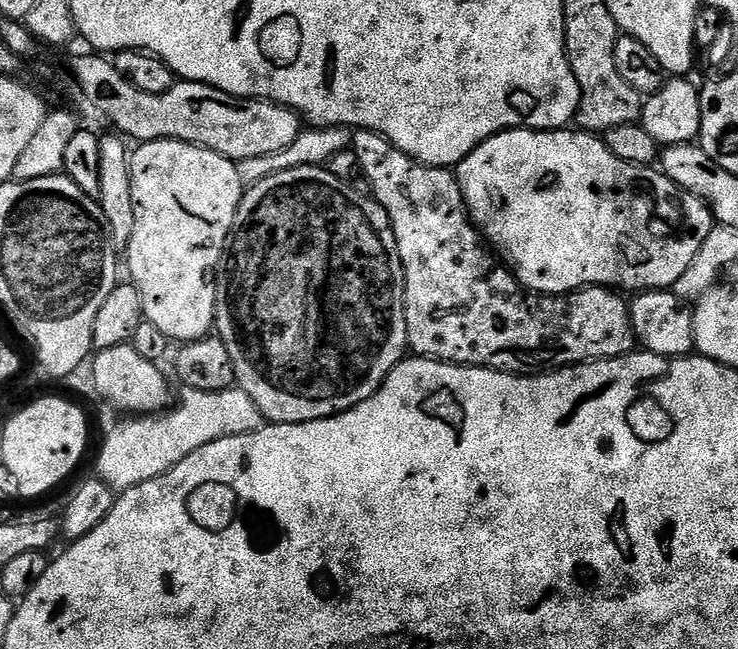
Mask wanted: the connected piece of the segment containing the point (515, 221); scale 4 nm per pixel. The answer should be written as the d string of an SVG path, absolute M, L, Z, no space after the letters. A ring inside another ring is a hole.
M514 128L500 132L497 136L484 140L461 164L455 165L456 181L460 183L464 202L468 205L472 217L472 223L476 225L481 237L491 245L495 255L515 276L521 289L538 292L545 296L563 296L578 292L585 286L599 286L613 290L624 290L620 288L668 290L679 285L680 279L684 277L686 270L694 262L702 242L706 242L706 238L713 230L714 217L711 208L694 194L681 190L675 182L655 167L622 162L604 144L603 139L583 130L572 131L537 132L530 128Z

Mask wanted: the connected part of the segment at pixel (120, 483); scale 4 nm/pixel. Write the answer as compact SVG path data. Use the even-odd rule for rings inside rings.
M233 386L221 392L203 392L193 388L184 388L181 393L174 406L169 407L163 414L128 418L125 419L128 420L125 424L109 430L108 437L105 438L104 445L100 448L95 472L95 475L109 488L127 490L142 482L150 482L154 478L167 474L171 468L178 466L178 462L194 454L194 450L220 440L224 436L241 436L247 432L257 432L262 426L262 417L254 398L250 398L250 394L243 392L239 386Z

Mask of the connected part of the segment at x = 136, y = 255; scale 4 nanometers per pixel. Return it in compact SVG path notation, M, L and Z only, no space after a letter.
M149 140L141 143L140 148L131 153L130 163L132 165L132 214L131 219L136 220L132 228L132 241L128 244L128 272L131 283L142 294L142 306L144 307L144 318L147 323L158 326L162 334L166 334L169 341L187 342L189 340L200 340L213 331L216 322L216 285L214 273L222 260L222 253L226 248L226 241L232 235L234 218L238 214L238 206L242 202L246 191L243 178L238 174L236 161L226 159L209 148L199 148L196 144L187 144L181 140Z

